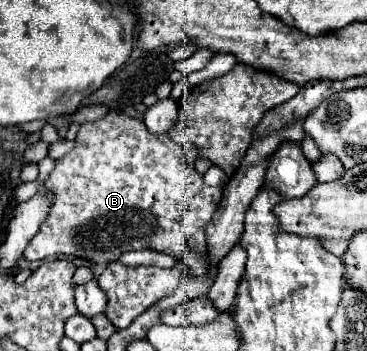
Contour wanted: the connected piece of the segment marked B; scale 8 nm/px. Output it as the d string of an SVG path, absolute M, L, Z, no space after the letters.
M111 111L105 119L83 123L77 133L75 149L57 161L55 171L45 181L43 189L53 189L55 203L41 231L27 245L25 259L39 261L63 253L93 263L111 263L125 251L155 249L173 255L191 277L207 277L211 263L205 243L205 223L209 223L213 211L217 211L221 189L209 187L203 181L203 175L195 171L197 159L197 147L185 149L173 143L169 135L153 135L137 117Z

